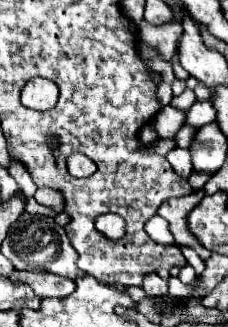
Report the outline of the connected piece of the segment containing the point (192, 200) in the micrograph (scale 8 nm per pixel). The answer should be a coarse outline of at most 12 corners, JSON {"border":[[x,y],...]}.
{"border":[[205,191],[167,199],[159,215],[167,219],[175,243],[195,247],[201,259],[211,257],[187,227],[187,215]]}

